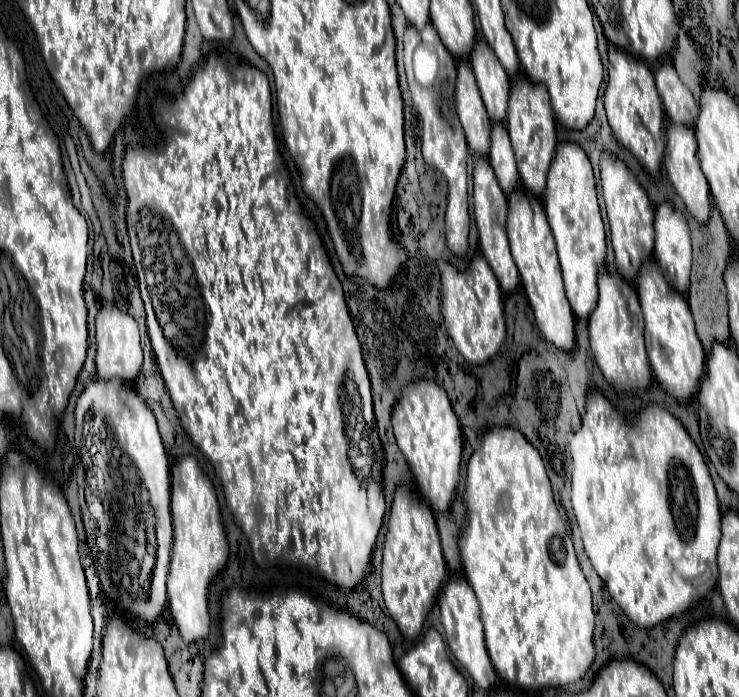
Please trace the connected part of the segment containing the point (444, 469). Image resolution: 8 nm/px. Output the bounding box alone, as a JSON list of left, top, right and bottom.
[391,379,463,511]

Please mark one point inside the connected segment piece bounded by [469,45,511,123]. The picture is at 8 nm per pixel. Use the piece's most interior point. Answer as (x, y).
(493, 82)

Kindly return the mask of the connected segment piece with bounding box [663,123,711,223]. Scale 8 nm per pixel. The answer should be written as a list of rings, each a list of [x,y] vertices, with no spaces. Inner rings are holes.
[[[669,123],[667,125],[667,149],[665,149],[665,159],[663,159],[665,171],[669,175],[669,181],[673,183],[677,195],[683,199],[687,211],[699,221],[699,223],[707,223],[709,213],[711,213],[711,195],[709,195],[709,185],[707,179],[699,167],[699,159],[697,159],[697,141],[695,141],[695,133],[691,127],[685,125],[675,125]]]

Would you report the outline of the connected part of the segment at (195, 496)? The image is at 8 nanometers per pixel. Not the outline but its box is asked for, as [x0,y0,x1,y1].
[167,457,229,643]

